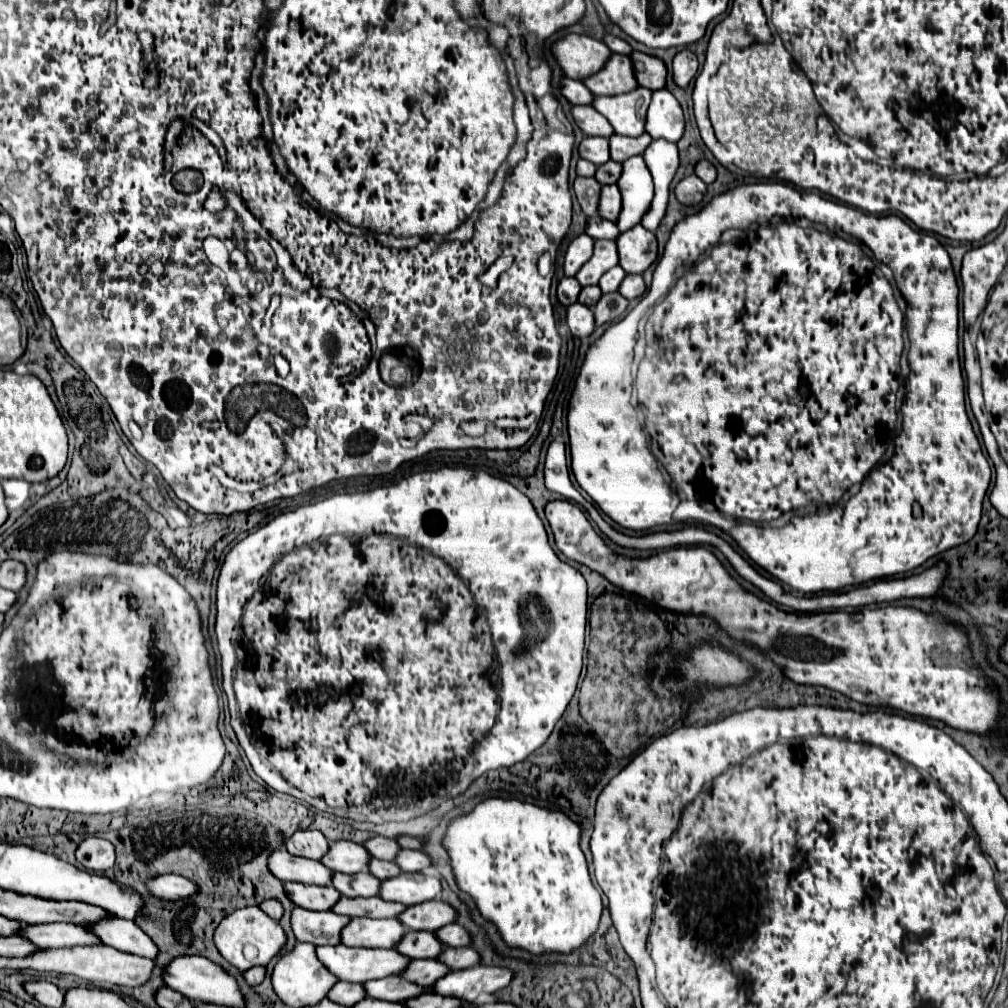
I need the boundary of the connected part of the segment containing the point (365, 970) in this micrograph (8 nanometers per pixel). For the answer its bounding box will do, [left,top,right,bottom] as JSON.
[316,944,412,982]

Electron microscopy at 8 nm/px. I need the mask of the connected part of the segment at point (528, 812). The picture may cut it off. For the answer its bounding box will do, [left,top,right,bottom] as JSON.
[444,798,602,954]

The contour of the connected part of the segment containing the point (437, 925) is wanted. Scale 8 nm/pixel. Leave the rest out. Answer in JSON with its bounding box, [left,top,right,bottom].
[400,900,458,930]

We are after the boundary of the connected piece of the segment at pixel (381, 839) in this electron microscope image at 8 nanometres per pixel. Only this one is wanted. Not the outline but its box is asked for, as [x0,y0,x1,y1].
[364,836,400,860]

